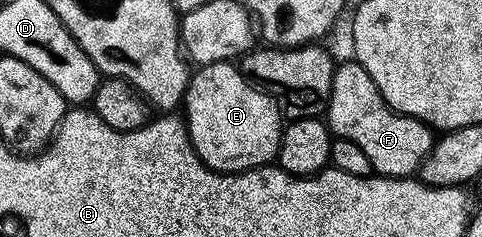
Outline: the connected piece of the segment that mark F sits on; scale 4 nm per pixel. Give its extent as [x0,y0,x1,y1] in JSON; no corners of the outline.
[325,61,436,179]

